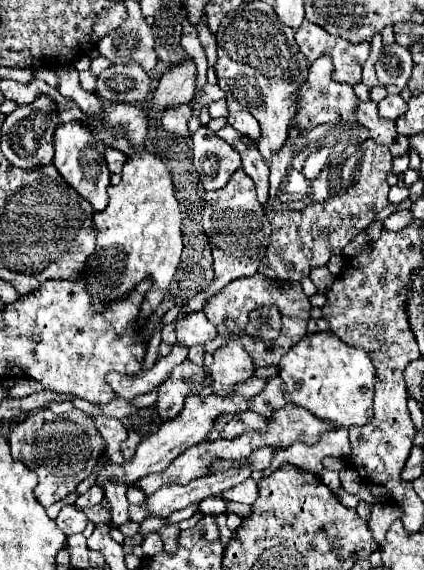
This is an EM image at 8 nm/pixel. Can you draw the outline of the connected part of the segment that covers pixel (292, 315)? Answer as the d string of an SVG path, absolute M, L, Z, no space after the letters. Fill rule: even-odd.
M256 273L256 275L252 275L252 277L242 277L240 281L232 281L230 285L226 285L224 289L220 289L214 297L210 297L206 303L204 303L204 307L202 307L202 311L204 311L204 315L208 317L208 321L218 329L218 337L216 339L212 339L212 341L208 341L206 345L204 345L204 351L206 353L214 353L224 341L224 337L226 337L226 325L224 325L224 319L226 317L232 317L234 321L238 321L238 327L242 329L242 335L244 335L244 327L248 325L248 315L252 313L252 311L258 311L260 307L266 307L266 305L272 305L272 307L278 307L278 311L280 311L280 315L282 315L282 329L280 329L280 335L278 335L278 339L276 341L266 341L266 339L258 339L258 341L254 341L254 345L252 345L252 341L248 341L248 337L246 337L246 347L258 347L258 351L250 351L250 357L252 357L252 361L254 361L254 365L256 367L268 367L268 365L278 365L280 363L280 359L286 355L286 351L290 349L290 345L294 343L294 341L300 341L300 337L304 337L306 335L306 323L308 323L308 319L310 319L310 309L312 309L312 305L310 305L310 299L304 295L304 291L302 291L302 285L300 283L294 283L294 281L282 281L282 279L268 279L268 277L264 277L262 273Z

